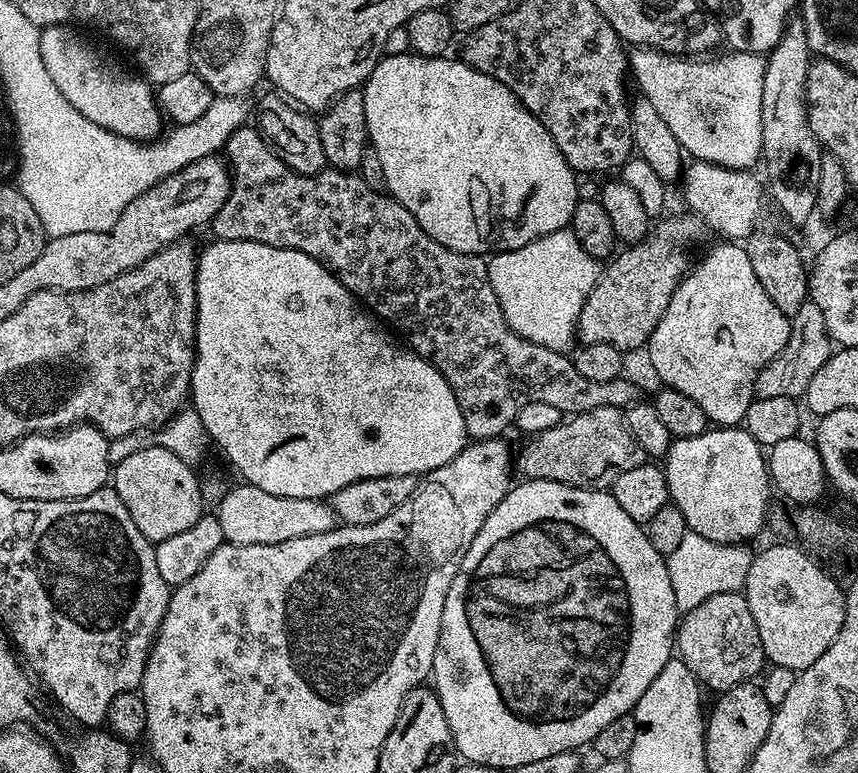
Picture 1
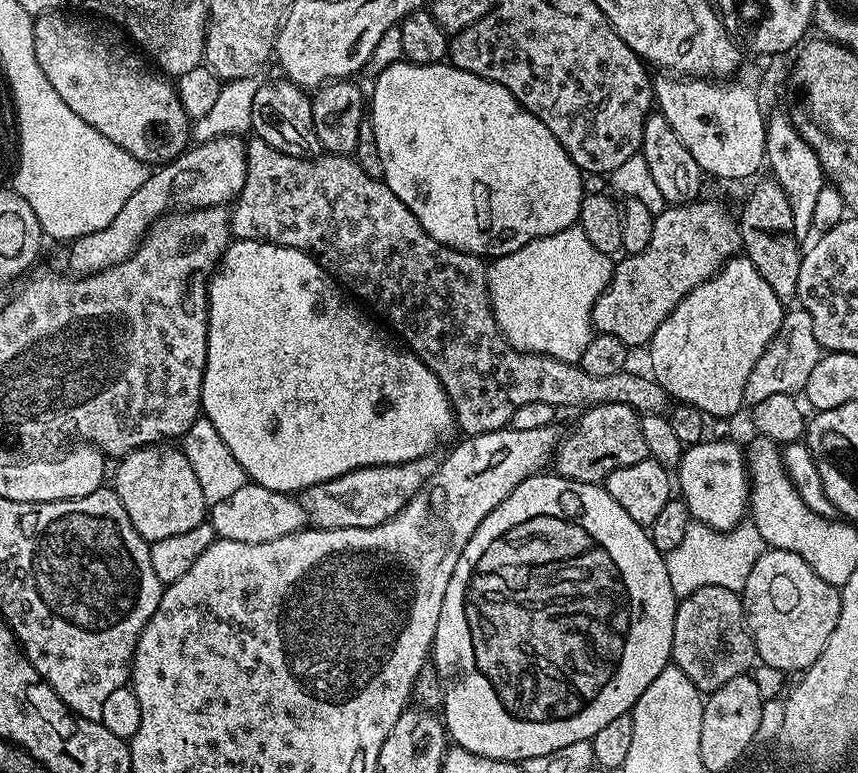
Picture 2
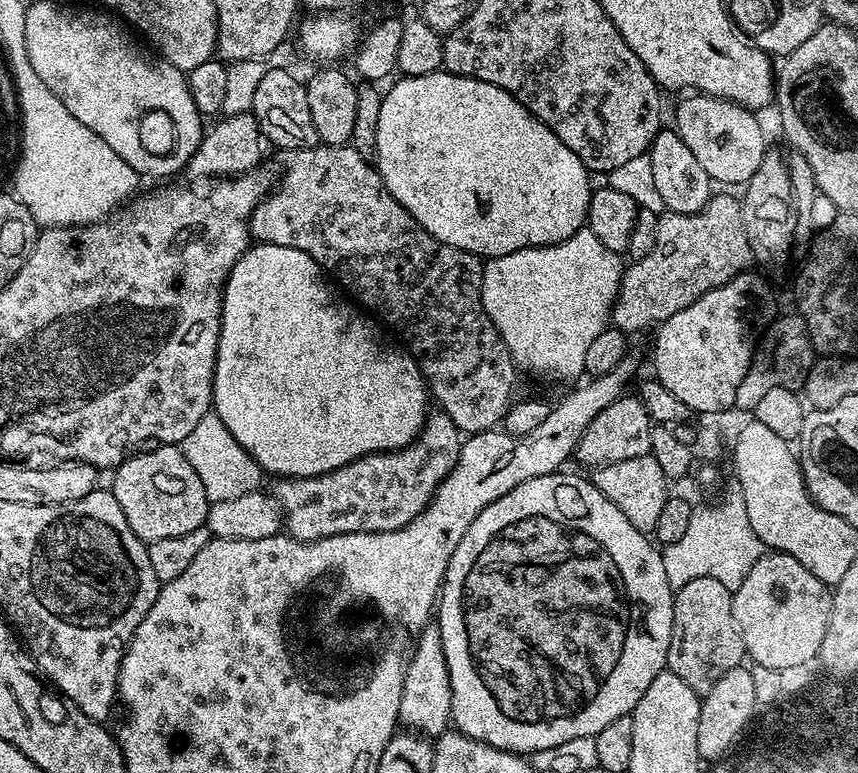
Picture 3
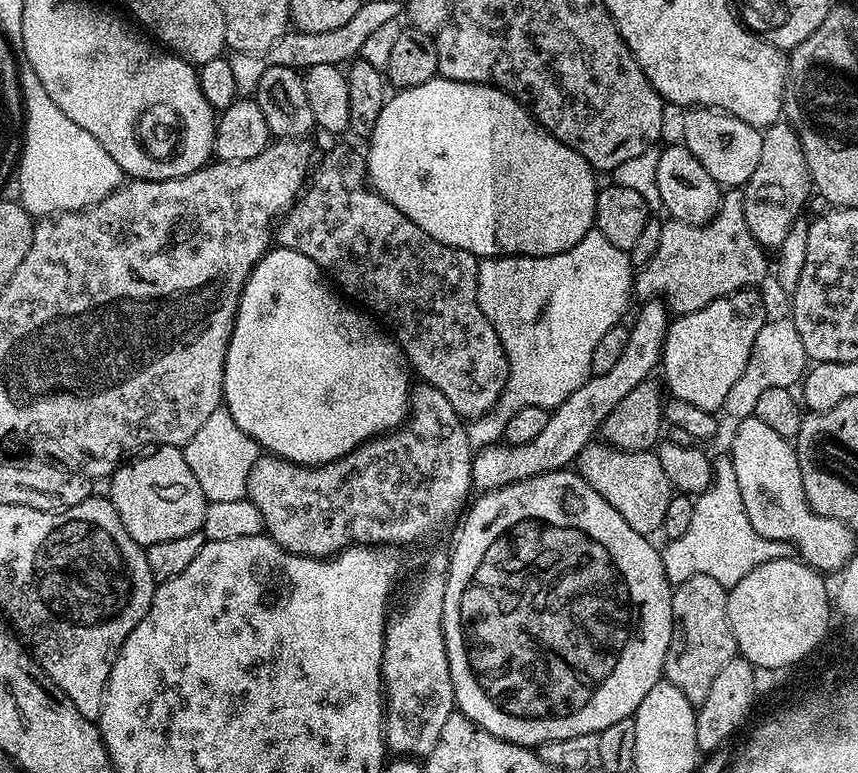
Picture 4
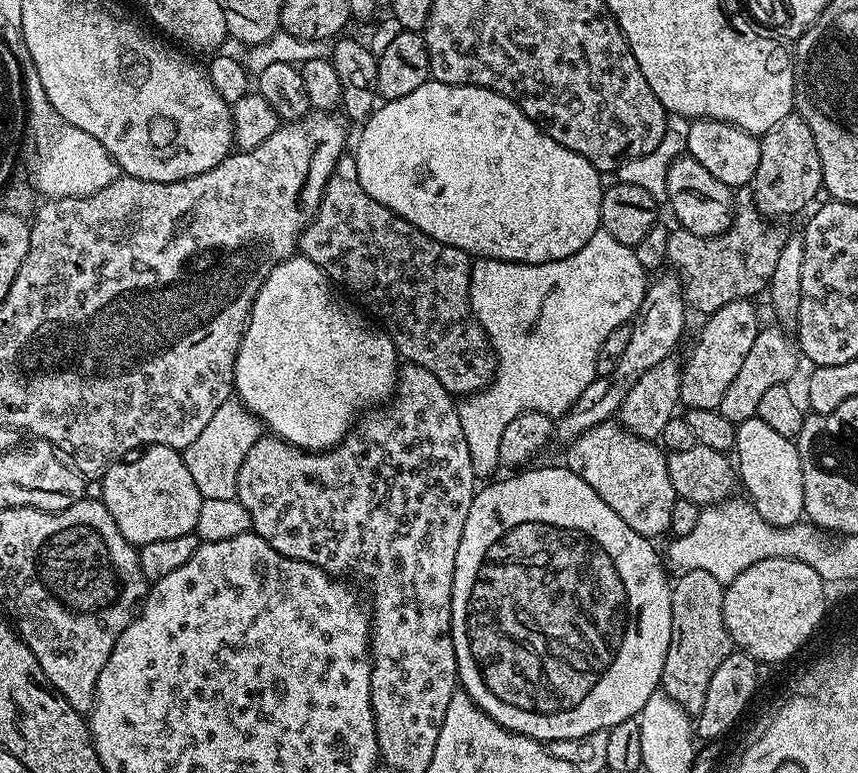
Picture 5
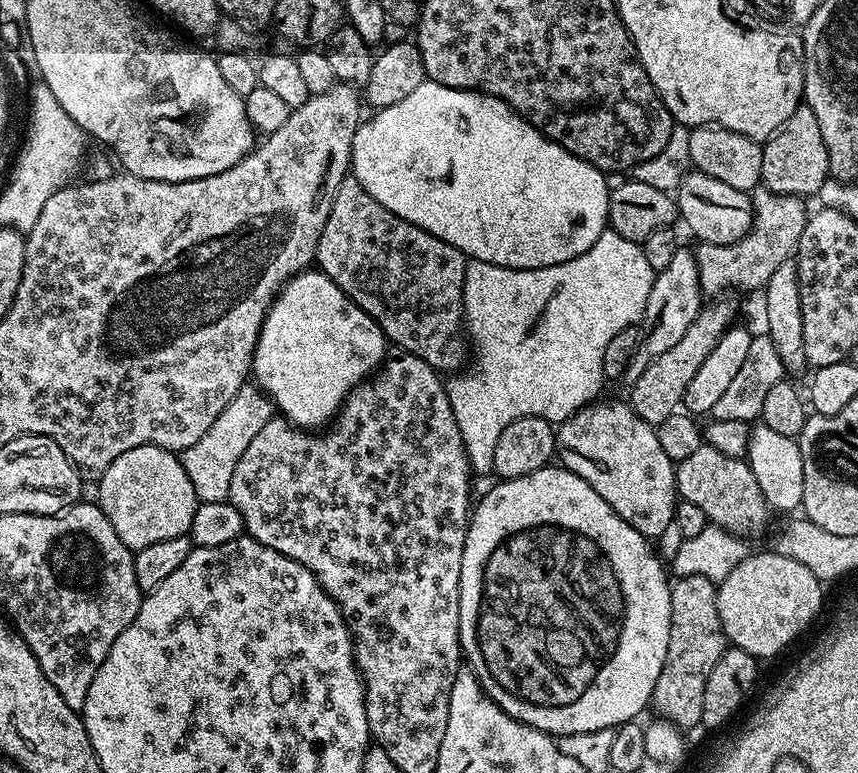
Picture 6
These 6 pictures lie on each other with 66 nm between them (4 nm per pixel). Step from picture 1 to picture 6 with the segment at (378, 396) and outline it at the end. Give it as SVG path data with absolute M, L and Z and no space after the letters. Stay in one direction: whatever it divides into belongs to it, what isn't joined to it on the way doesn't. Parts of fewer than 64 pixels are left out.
M305 270L291 276L268 307L252 355L250 376L256 387L271 399L275 411L289 424L305 430L320 430L339 412L348 393L356 385L365 383L384 363L387 348L390 344L384 331L366 310L357 306L325 272Z

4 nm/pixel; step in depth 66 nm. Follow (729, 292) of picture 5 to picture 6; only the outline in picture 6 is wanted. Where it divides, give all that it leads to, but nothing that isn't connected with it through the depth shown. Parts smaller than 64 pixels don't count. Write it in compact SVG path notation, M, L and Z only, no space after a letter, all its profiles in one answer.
M757 186L752 189L752 231L744 235L741 240L733 244L705 244L701 243L695 249L696 265L700 275L700 291L705 297L716 298L727 288L756 288L763 289L766 282L770 282L770 274L782 266L782 262L793 259L798 242L802 238L802 230L806 226L810 215L805 201L798 196L778 196L770 189Z

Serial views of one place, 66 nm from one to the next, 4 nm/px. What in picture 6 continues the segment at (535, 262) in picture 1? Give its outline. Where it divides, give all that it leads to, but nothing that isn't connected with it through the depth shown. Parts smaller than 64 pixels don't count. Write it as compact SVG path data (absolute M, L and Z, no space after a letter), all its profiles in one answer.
M605 230L586 254L578 254L578 258L570 258L570 262L558 266L514 270L481 260L467 261L462 324L474 357L472 372L464 370L453 375L446 387L450 410L454 410L454 422L458 422L458 434L462 434L468 455L468 467L475 475L476 472L480 476L493 475L494 449L510 422L537 416L559 426L599 397L596 395L600 387L606 384L606 346L610 346L614 334L639 325L644 319L646 298L650 298L654 281L656 273L646 262L643 247L611 230Z

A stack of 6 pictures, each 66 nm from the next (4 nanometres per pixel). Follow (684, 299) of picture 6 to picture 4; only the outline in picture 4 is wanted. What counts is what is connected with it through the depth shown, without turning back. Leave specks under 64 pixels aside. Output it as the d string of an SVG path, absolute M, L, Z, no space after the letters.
M659 299L649 300L639 305L640 313L636 321L628 328L628 341L626 350L622 350L622 358L606 374L589 376L588 380L566 402L562 402L557 408L551 409L546 426L534 438L525 444L509 444L497 442L488 448L481 448L472 457L472 487L476 490L491 490L504 488L519 480L525 480L531 476L541 476L547 472L559 472L567 469L580 455L581 450L587 444L593 443L592 436L601 431L604 420L634 390L634 386L645 383L652 371L657 371L664 354L664 339L668 333L670 312Z

